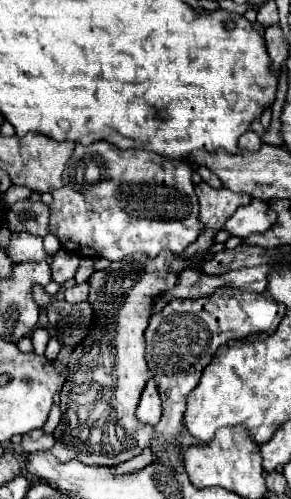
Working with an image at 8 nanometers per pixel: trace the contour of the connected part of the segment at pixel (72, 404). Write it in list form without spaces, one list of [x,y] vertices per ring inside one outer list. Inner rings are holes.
[[[206,182],[196,186],[196,196],[200,200],[198,220],[204,224],[204,230],[184,254],[174,256],[172,252],[160,252],[156,258],[132,254],[112,262],[102,272],[92,272],[88,278],[88,302],[94,308],[94,328],[90,328],[86,340],[70,352],[68,378],[60,392],[62,418],[54,430],[56,444],[52,448],[52,454],[60,462],[78,460],[90,466],[116,466],[138,456],[142,450],[152,448],[154,426],[142,424],[135,412],[146,382],[152,378],[144,358],[144,332],[152,316],[154,300],[158,300],[162,292],[174,288],[178,272],[192,268],[192,258],[210,250],[216,232],[224,228],[236,208],[250,204],[252,200],[246,194],[230,192],[228,188],[216,190]]]

